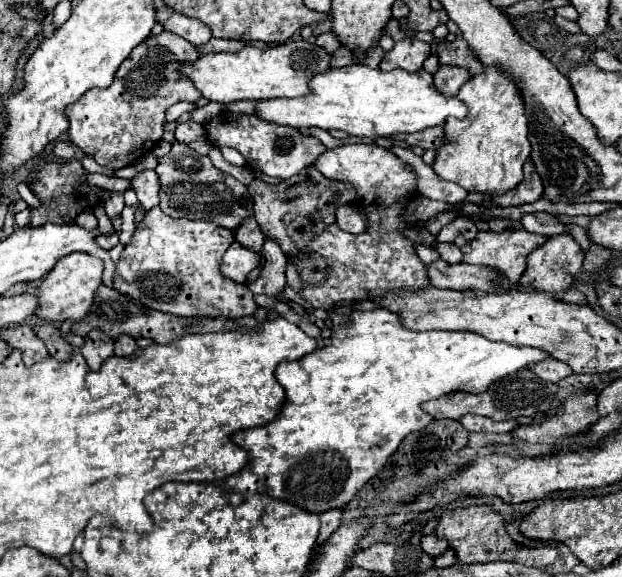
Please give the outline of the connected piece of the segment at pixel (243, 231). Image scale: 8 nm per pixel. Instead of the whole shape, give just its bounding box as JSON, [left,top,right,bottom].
[235,216,265,252]

